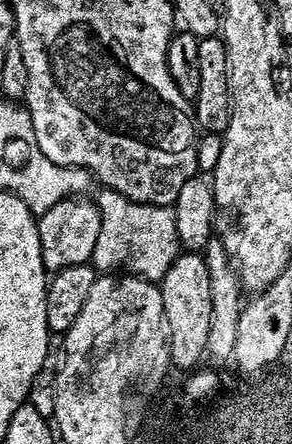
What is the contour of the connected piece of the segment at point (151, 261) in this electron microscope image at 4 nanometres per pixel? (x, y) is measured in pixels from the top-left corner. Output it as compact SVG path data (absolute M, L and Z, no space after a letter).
M100 188L98 192L99 194L94 194L93 200L99 206L101 229L97 235L97 247L93 247L91 256L94 268L99 271L122 271L133 277L144 277L146 281L162 282L163 276L181 252L173 209L166 205L146 205L130 201L116 189Z

